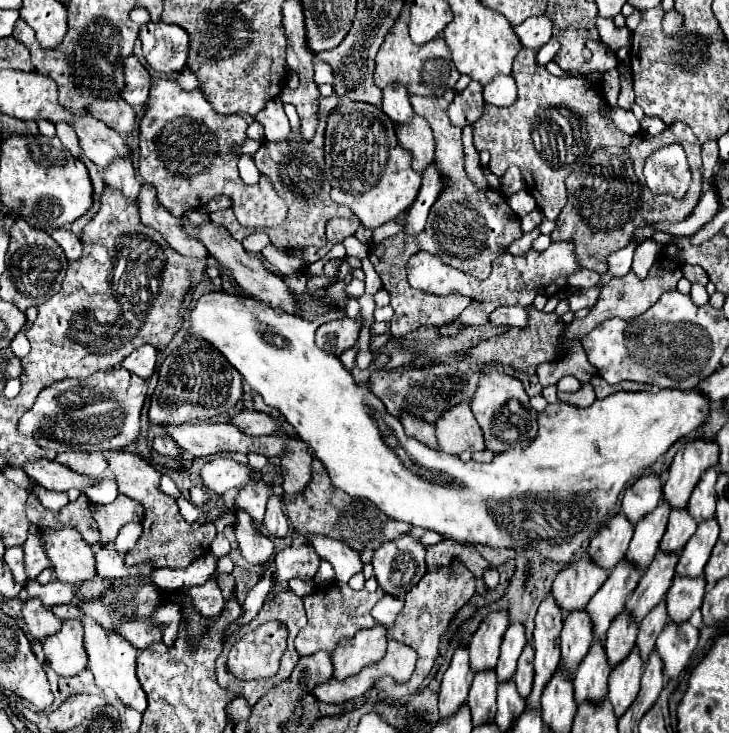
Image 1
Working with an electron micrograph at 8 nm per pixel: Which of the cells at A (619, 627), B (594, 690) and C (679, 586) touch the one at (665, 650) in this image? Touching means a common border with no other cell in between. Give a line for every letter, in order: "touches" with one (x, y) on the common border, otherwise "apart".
A: apart
B: apart
C: touches (677, 623)

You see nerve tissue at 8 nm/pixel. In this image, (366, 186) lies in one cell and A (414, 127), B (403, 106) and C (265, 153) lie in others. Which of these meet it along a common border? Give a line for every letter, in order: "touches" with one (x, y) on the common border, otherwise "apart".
A: touches (405, 150)
B: touches (387, 115)
C: touches (324, 165)

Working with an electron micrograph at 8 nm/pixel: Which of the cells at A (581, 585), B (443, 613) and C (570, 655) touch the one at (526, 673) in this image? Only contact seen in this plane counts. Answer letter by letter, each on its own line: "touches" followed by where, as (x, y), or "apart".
A: apart
B: apart
C: apart

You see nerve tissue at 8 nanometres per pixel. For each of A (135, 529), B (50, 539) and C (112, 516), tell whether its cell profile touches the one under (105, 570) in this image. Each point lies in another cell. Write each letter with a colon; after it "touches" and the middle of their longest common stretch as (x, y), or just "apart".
A: touches (116, 550)
B: touches (94, 563)
C: touches (104, 545)

